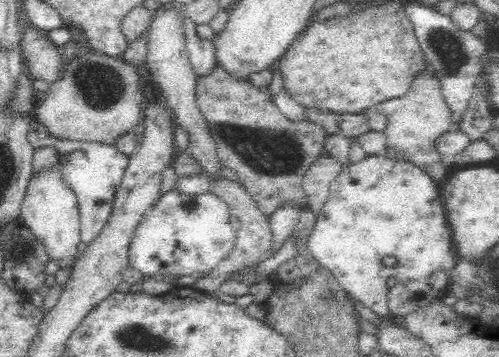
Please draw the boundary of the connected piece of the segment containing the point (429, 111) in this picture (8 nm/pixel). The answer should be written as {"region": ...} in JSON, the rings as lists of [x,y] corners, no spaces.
{"region":[[[432,71],[419,72],[405,95],[382,101],[379,109],[387,119],[383,132],[386,137],[386,149],[423,170],[435,182],[435,186],[439,187],[447,177],[447,169],[446,160],[439,153],[435,139],[443,133],[455,132],[460,128],[453,122],[451,108],[443,97],[437,76]]]}

